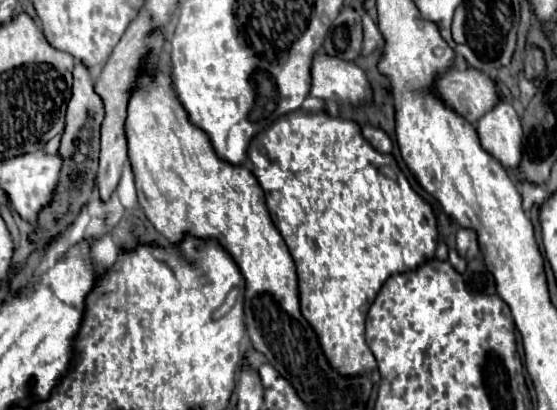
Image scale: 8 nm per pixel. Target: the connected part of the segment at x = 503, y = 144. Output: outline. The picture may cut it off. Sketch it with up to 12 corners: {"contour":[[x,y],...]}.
{"contour":[[499,101],[477,121],[483,149],[505,169],[521,165],[523,129]]}

